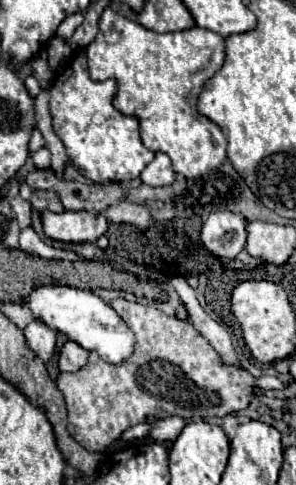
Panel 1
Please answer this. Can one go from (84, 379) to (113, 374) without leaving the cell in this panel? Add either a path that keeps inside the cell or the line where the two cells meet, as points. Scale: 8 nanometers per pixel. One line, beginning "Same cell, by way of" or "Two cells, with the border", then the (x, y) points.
Same cell, by way of (98, 379)

